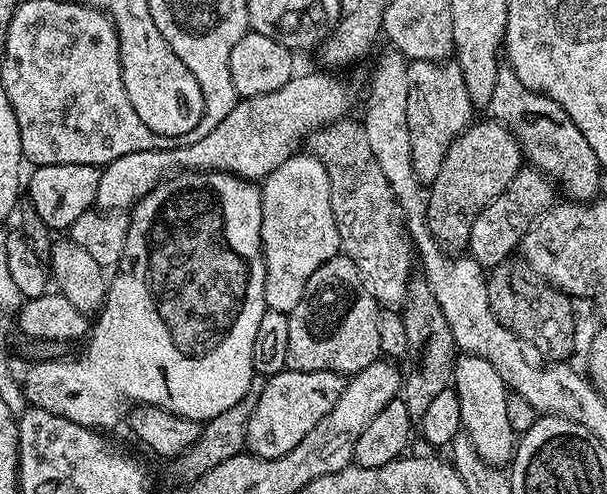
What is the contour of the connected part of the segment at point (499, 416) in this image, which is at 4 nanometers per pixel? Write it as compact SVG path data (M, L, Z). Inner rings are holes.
M462 354L453 364L452 386L459 397L463 434L469 438L471 445L475 445L479 457L493 467L504 468L512 464L515 436L507 418L507 397L511 392L503 377L499 377L499 373L495 373L495 368L483 361L483 357Z

